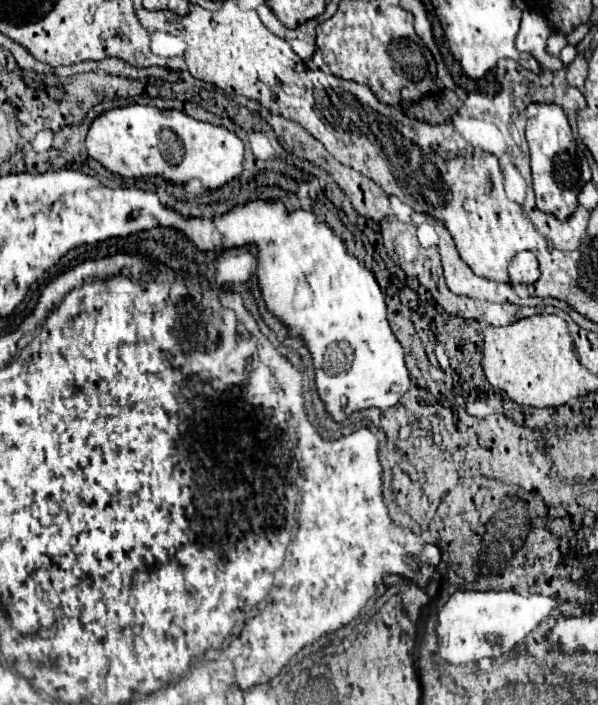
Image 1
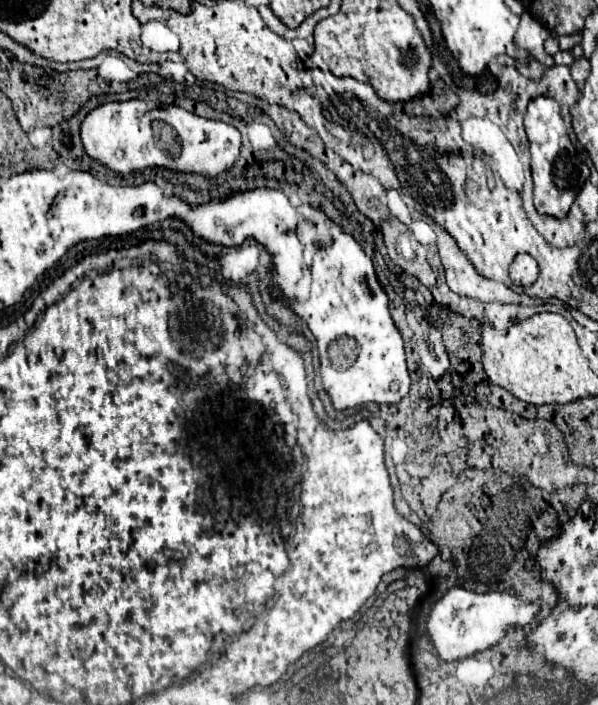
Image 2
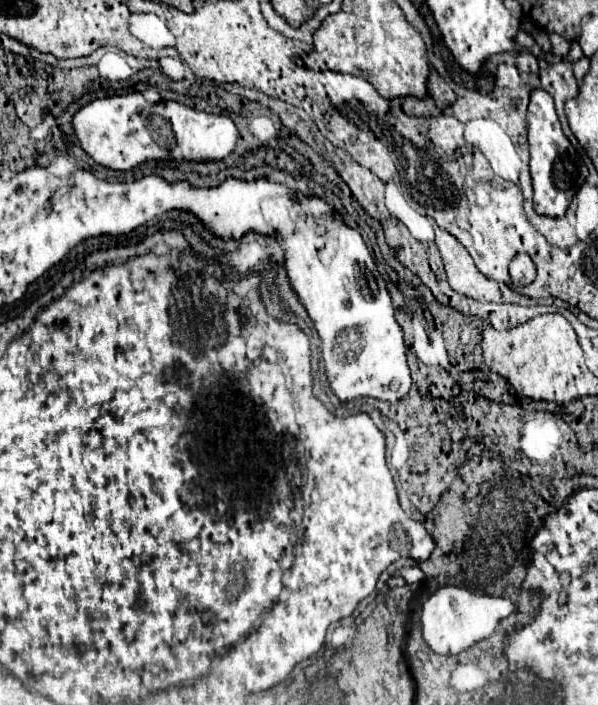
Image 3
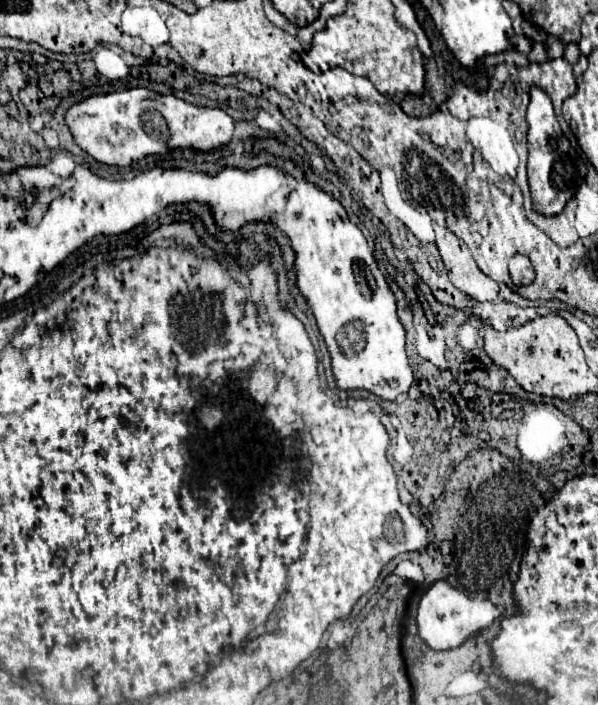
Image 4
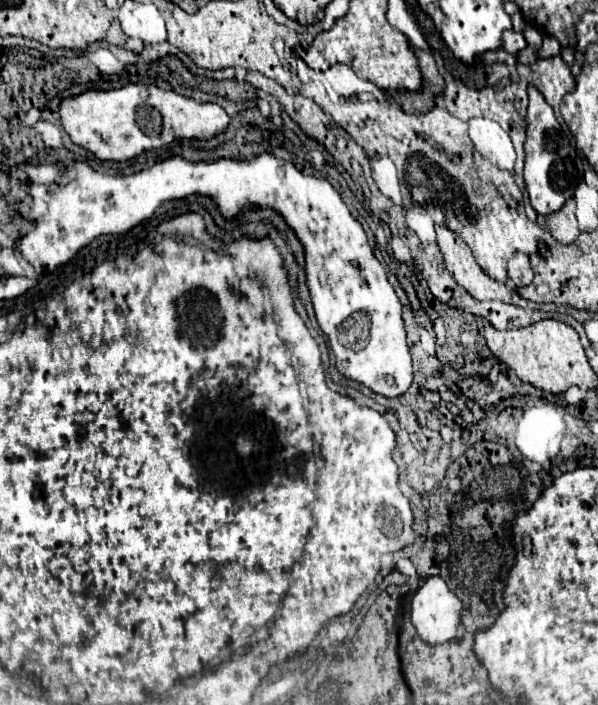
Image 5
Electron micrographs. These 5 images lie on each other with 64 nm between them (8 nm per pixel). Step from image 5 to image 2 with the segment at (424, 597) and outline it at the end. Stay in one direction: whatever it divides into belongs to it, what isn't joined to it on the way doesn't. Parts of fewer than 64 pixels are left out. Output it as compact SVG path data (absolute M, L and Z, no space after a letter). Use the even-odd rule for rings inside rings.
M450 588L442 600L432 606L428 620L428 634L432 638L438 656L446 662L456 662L488 648L494 648L504 640L512 628L528 626L542 610L542 600L526 602L508 592L472 592L464 588Z

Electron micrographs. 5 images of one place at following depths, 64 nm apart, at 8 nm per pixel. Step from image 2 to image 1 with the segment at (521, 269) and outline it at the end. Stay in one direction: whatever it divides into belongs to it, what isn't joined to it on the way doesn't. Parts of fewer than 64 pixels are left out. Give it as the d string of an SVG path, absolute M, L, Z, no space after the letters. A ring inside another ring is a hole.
M518 252L510 262L510 282L516 284L534 284L540 278L538 260L532 252Z

